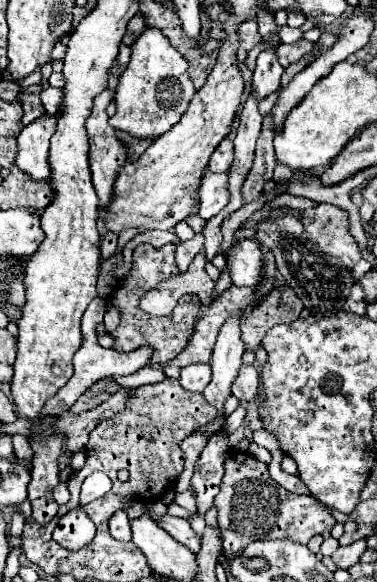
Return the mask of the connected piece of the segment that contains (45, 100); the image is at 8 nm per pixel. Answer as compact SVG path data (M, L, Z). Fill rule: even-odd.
M46 88L40 98L42 98L42 104L46 108L46 116L56 116L56 110L58 110L58 104L60 104L60 96L62 96L62 90L60 88Z

